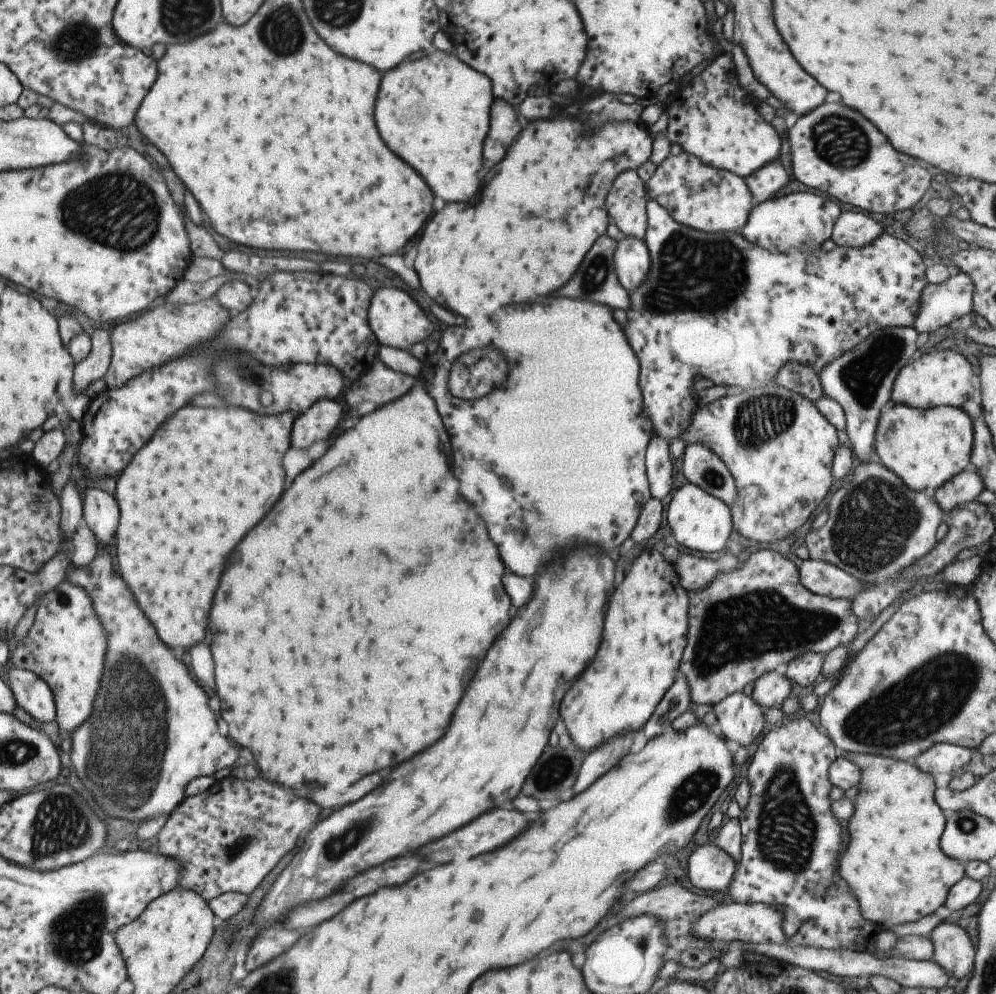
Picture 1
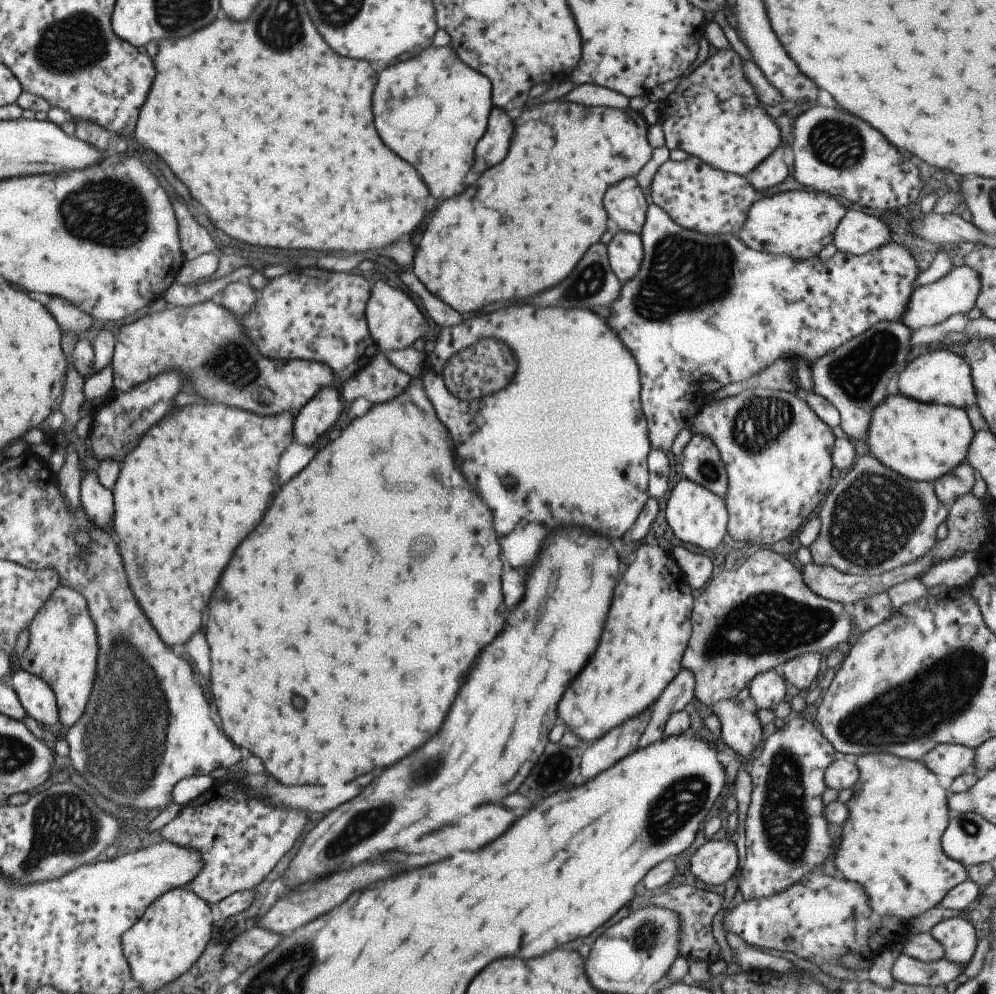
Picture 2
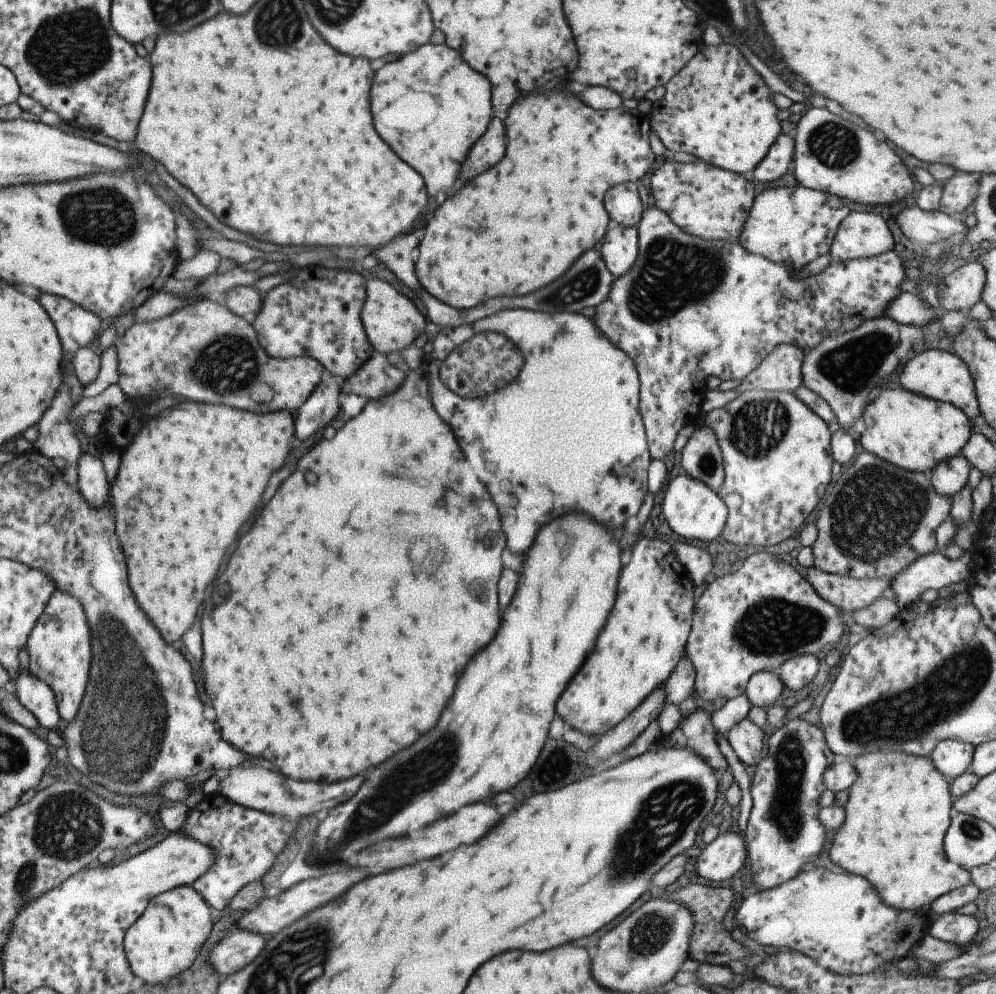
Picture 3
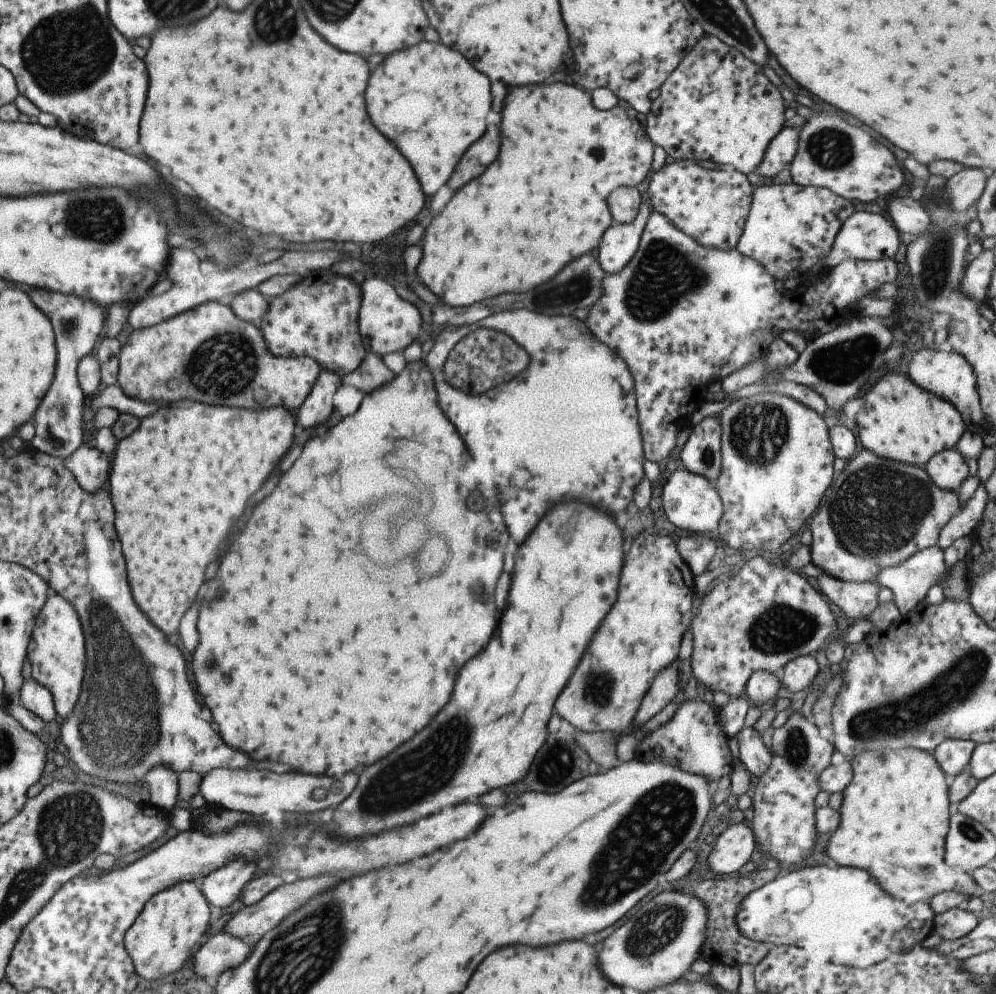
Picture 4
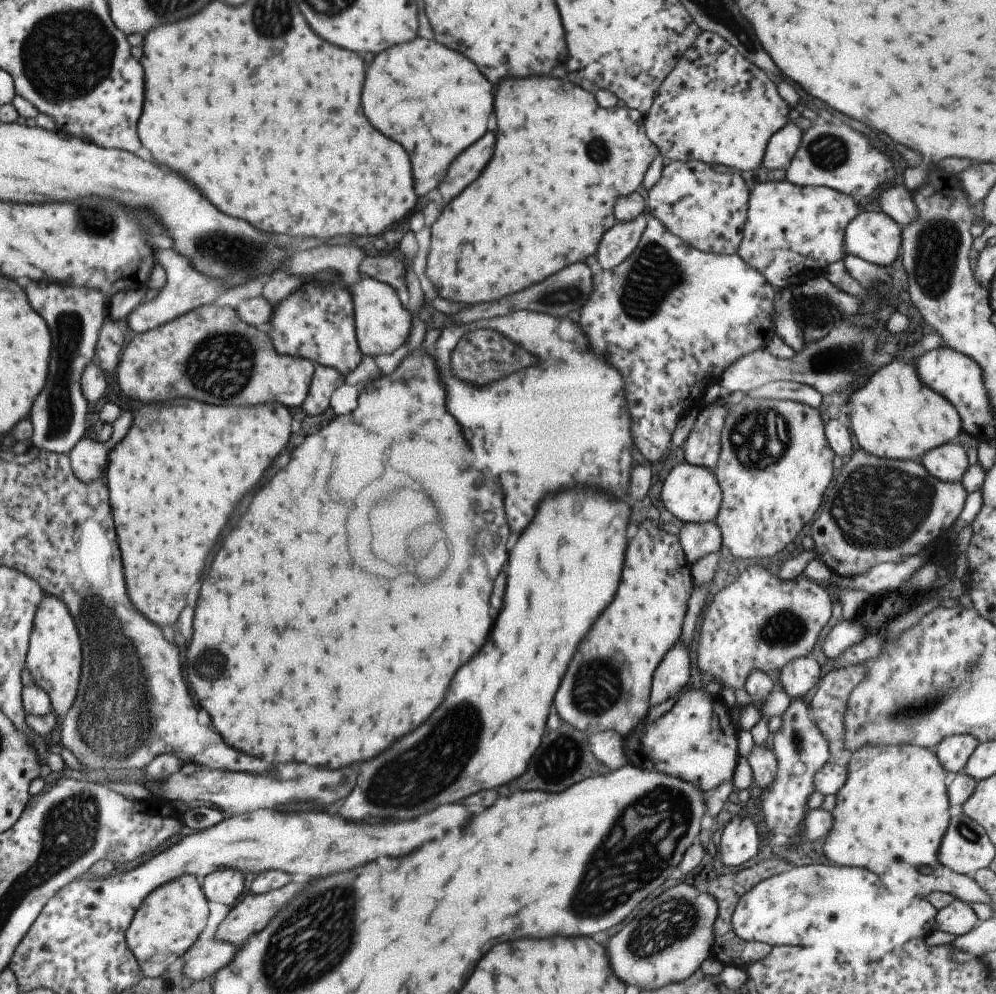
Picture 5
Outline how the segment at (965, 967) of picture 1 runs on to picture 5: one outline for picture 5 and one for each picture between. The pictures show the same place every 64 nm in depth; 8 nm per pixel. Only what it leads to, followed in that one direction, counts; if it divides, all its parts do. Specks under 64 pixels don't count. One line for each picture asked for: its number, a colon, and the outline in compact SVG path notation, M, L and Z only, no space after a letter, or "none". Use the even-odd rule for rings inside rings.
2: M949 918L949 920L941 920L939 924L935 924L929 932L937 942L943 944L945 948L945 956L947 960L959 964L959 966L967 966L969 958L973 956L977 938L975 938L975 928L969 920L965 918Z
3: M949 912L937 916L937 920L929 928L929 936L943 940L947 944L959 944L965 950L971 948L977 936L977 920L973 916L963 916L959 912Z
4: M959 906L959 908L951 908L943 914L937 914L933 932L937 932L945 942L959 940L965 934L969 934L977 924L979 924L979 920L971 912L967 912L963 906Z
5: M953 900L937 912L935 924L937 924L937 930L943 930L955 936L965 936L969 934L969 930L973 930L979 924L979 920L973 914L973 910L967 906L967 902Z

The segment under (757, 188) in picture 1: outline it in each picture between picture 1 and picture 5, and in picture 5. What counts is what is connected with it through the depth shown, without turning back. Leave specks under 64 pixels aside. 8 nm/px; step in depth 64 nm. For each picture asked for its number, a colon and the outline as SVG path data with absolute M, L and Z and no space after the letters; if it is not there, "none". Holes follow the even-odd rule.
2: M779 144L777 150L773 150L773 154L769 154L759 166L755 166L753 172L747 174L747 182L755 188L755 192L767 190L767 188L771 188L787 178L789 170L783 162L785 148L787 148L787 144Z
3: M779 134L773 146L769 146L765 158L755 166L755 170L749 174L749 180L757 182L771 182L785 174L789 162L793 160L795 152L795 140L787 134Z
4: M783 128L781 132L777 132L777 136L773 136L773 140L769 142L757 172L761 176L775 176L779 170L787 168L795 158L799 146L797 142L799 142L799 132L795 132L793 128Z
5: M793 122L785 124L781 130L777 130L777 134L773 134L769 138L769 144L765 148L765 156L761 162L765 172L775 170L775 168L789 168L799 144L801 144L801 136L803 136L803 132Z

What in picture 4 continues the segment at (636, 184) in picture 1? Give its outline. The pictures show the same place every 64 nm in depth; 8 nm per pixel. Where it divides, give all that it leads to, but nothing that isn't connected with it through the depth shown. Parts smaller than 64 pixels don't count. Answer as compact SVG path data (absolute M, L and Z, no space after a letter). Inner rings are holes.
M617 188L607 198L613 224L629 224L637 218L643 204L641 188Z

